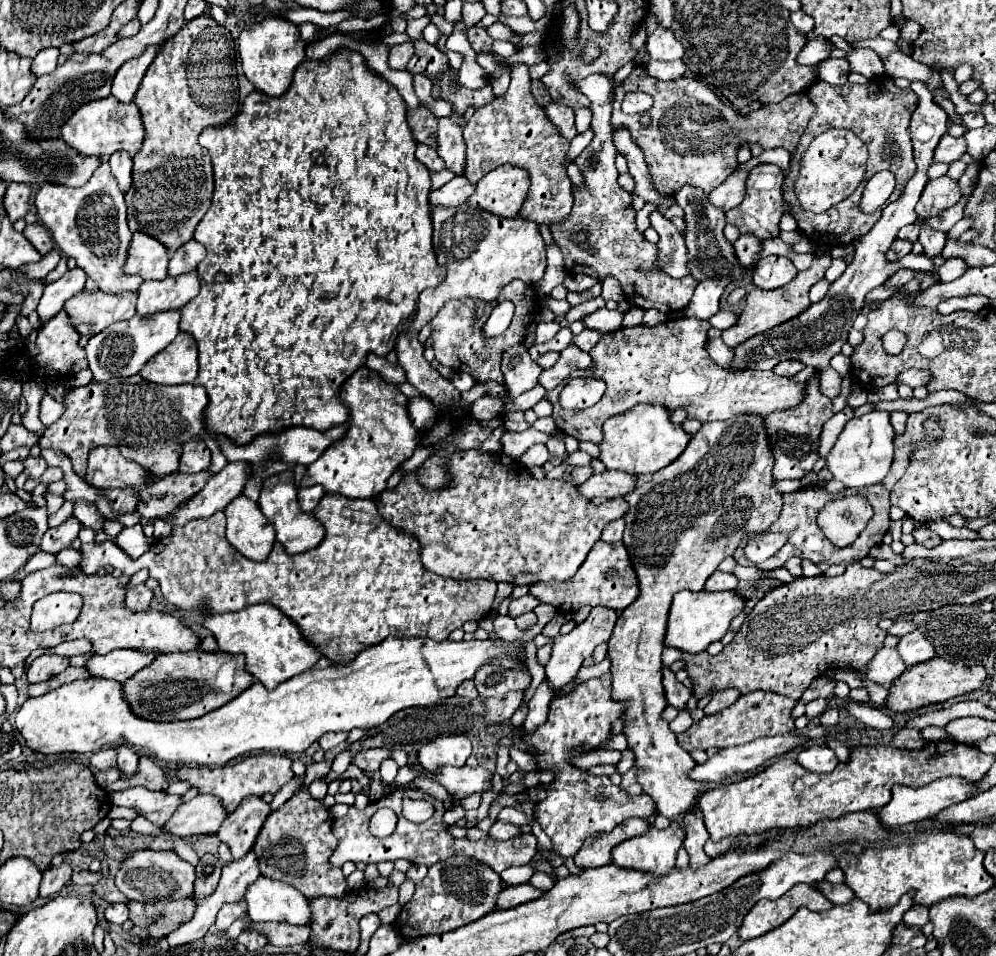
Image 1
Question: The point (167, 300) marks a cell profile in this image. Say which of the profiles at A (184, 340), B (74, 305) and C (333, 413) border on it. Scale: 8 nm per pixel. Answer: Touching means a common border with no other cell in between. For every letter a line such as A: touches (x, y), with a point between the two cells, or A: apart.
A: apart
B: touches (136, 301)
C: touches (197, 293)

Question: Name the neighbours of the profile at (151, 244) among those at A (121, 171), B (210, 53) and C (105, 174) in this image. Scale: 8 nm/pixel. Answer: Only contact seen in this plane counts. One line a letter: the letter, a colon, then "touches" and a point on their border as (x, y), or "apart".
A: apart
B: touches (153, 237)
C: touches (124, 262)

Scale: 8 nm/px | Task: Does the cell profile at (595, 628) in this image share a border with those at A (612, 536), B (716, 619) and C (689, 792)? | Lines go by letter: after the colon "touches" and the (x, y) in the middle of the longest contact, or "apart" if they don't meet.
A: apart
B: apart
C: touches (613, 627)

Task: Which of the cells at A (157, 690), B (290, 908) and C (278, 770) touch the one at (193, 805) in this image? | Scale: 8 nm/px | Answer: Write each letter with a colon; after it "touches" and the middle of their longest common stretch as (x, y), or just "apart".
A: apart
B: apart
C: touches (219, 798)

